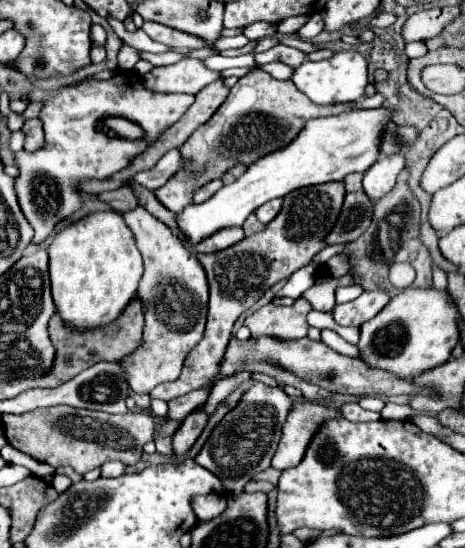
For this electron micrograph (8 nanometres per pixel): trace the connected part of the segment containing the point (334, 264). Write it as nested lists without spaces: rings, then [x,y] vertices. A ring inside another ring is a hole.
[[[332,256],[332,258],[326,262],[326,266],[330,268],[332,276],[336,276],[336,278],[344,276],[344,274],[350,270],[350,264],[346,264],[346,258],[344,258],[344,256]]]

